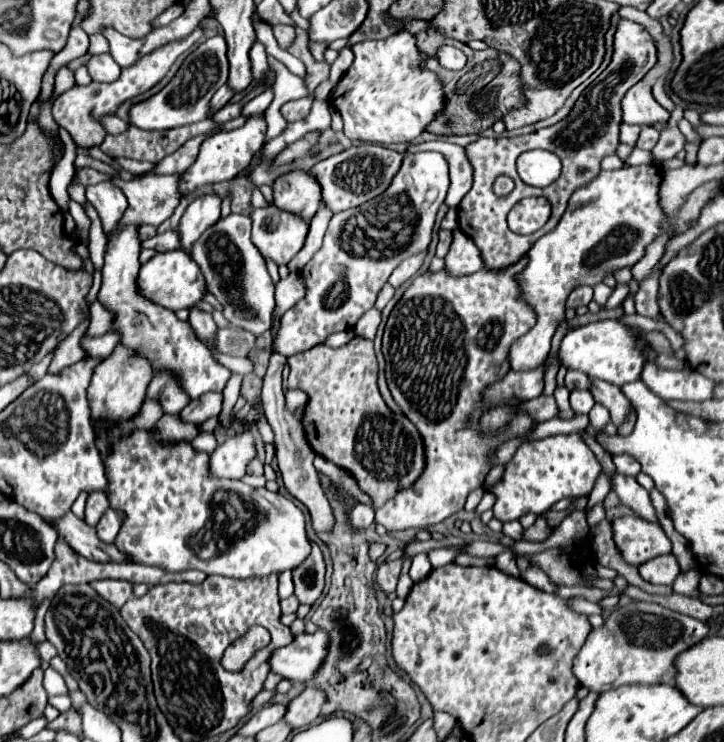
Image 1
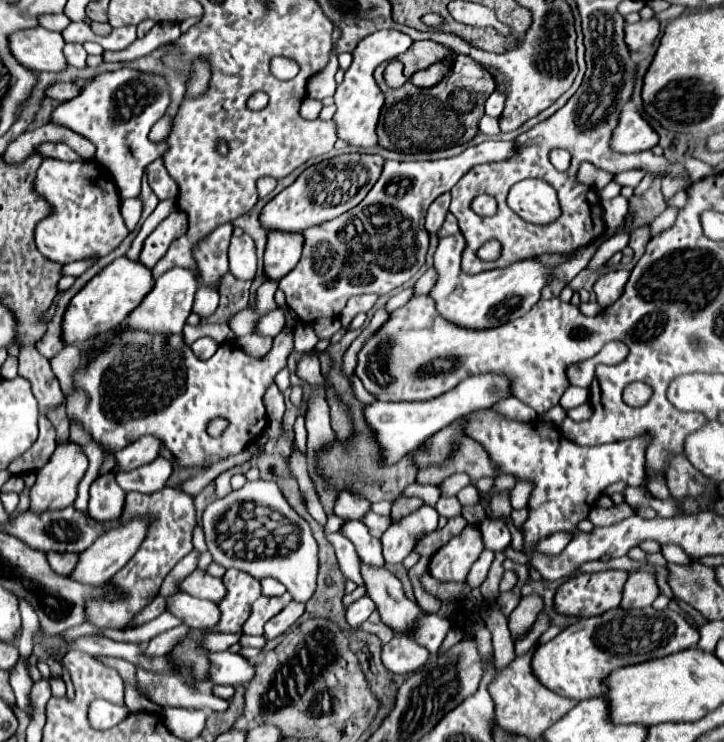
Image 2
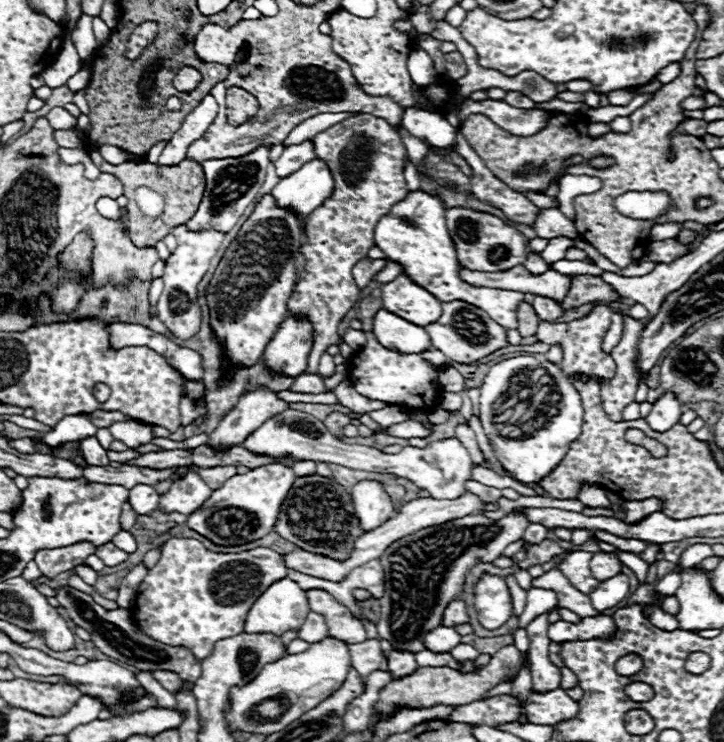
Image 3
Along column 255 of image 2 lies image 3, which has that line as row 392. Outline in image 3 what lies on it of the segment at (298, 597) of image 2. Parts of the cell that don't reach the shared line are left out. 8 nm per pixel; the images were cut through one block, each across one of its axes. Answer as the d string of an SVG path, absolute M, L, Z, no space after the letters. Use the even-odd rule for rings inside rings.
M518 356L518 358L510 358L510 360L502 360L496 366L490 368L490 372L484 378L482 384L482 396L480 396L480 416L482 416L482 424L484 424L484 432L490 440L490 446L494 450L494 456L498 458L498 462L502 464L502 468L514 476L516 480L524 482L524 484L540 484L566 456L566 450L570 448L570 444L582 434L582 402L580 402L580 394L576 392L576 388L568 382L568 378L564 378L560 366L548 362L548 360L540 360L534 356ZM504 392L510 394L518 394L518 404L512 410L512 416L508 422L496 422L494 420L494 402L498 396L502 396Z

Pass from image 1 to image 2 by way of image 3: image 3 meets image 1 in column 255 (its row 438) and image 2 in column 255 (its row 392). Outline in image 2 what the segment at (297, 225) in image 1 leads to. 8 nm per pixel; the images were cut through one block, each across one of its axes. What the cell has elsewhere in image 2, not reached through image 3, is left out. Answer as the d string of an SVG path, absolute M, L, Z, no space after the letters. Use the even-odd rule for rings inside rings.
M242 234L240 238L232 238L230 242L230 272L240 280L254 280L258 258L256 258L256 246L254 240L248 234Z

